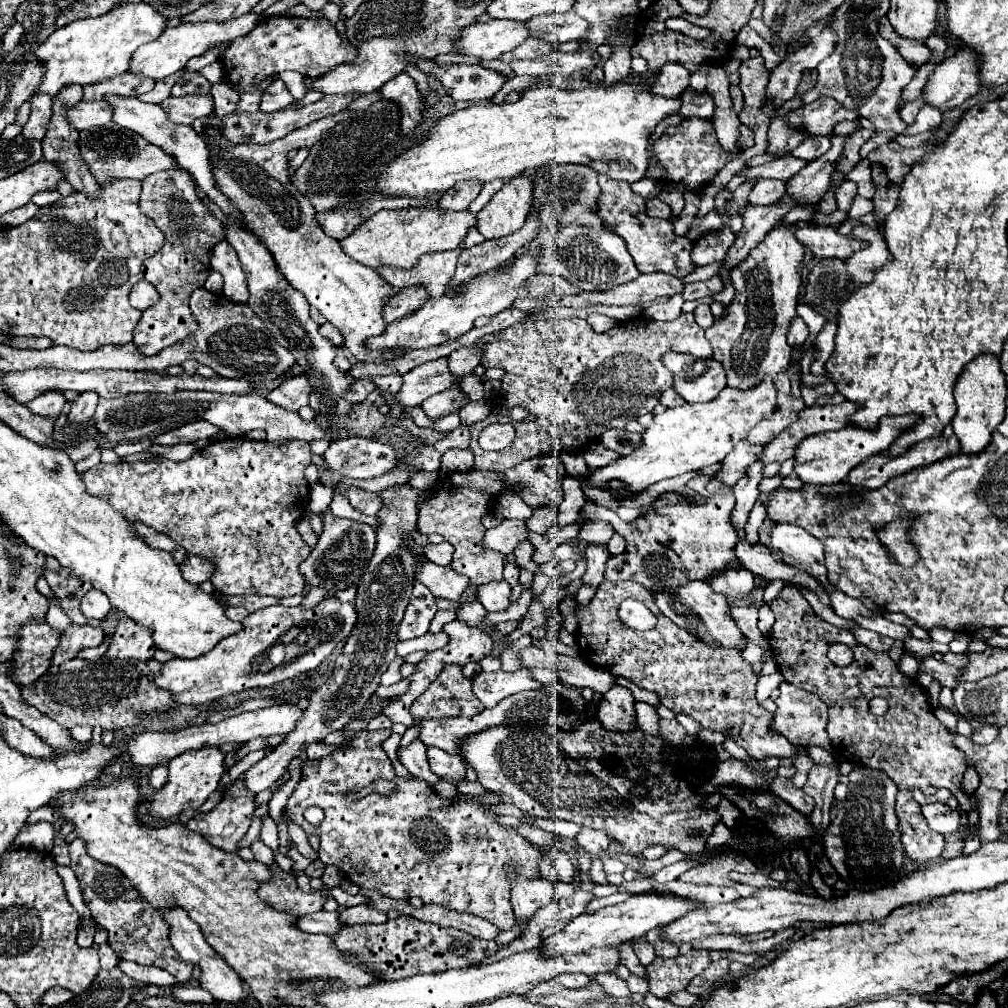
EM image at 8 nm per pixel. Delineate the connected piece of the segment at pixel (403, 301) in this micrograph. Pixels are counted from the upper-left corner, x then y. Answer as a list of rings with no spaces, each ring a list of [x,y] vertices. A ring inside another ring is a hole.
[[[411,285],[411,287],[399,291],[391,299],[391,303],[385,307],[385,311],[383,311],[385,313],[385,319],[387,321],[397,321],[401,317],[411,315],[415,309],[421,307],[423,299],[427,299],[427,297],[429,295],[427,295],[427,289],[423,285]]]

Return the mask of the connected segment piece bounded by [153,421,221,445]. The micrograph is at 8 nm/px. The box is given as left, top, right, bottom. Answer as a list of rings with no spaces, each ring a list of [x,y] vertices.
[[[195,421],[195,423],[187,423],[179,429],[171,429],[159,437],[153,439],[153,443],[159,443],[159,445],[173,445],[173,443],[191,443],[191,441],[197,441],[197,439],[211,439],[215,433],[219,433],[221,429],[207,423],[207,421]]]

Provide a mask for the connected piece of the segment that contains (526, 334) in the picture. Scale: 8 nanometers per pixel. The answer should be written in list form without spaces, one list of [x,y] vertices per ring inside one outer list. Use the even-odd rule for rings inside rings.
[[[681,313],[675,321],[653,321],[647,317],[637,317],[633,321],[617,323],[609,331],[597,333],[585,319],[565,319],[555,323],[531,323],[529,319],[517,323],[515,327],[507,327],[503,333],[493,333],[485,343],[485,355],[481,365],[485,367],[501,367],[505,369],[505,377],[501,379],[501,397],[507,407],[521,405],[529,411],[523,421],[512,421],[507,417],[493,417],[489,415],[485,421],[471,425],[471,451],[475,455],[475,469],[491,469],[491,471],[507,471],[519,465],[525,459],[557,453],[559,449],[579,451],[583,447],[571,447],[573,443],[587,443],[591,437],[599,437],[603,431],[591,431],[593,427],[601,429],[623,429],[629,421],[651,413],[659,403],[659,395],[673,387],[673,373],[665,369],[663,355],[667,351],[673,353],[691,353],[699,359],[709,359],[713,355],[711,345],[703,337],[703,329],[695,323],[693,313]],[[491,423],[511,423],[515,427],[515,441],[511,447],[503,451],[483,451],[479,447],[479,433],[485,425]]]

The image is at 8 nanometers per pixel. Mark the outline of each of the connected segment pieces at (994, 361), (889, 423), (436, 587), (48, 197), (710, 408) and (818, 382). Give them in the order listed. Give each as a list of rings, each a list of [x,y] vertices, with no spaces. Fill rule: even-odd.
[[[977,355],[967,367],[963,367],[957,383],[955,383],[955,403],[957,413],[951,421],[955,435],[963,441],[963,453],[979,453],[987,447],[991,433],[1003,421],[1007,399],[1007,381],[999,365],[997,355]]]
[[[897,415],[897,417],[883,417],[877,423],[877,429],[863,429],[863,427],[845,427],[841,431],[827,431],[827,433],[819,433],[813,437],[807,437],[801,445],[799,451],[795,453],[795,473],[799,475],[799,479],[803,483],[811,483],[811,485],[835,485],[841,483],[843,479],[847,479],[847,475],[861,465],[863,461],[867,461],[869,457],[881,455],[883,451],[887,451],[891,447],[891,443],[905,433],[907,429],[915,427],[921,421],[921,415]]]
[[[417,559],[417,573],[415,577],[429,587],[429,591],[435,597],[443,597],[443,599],[451,599],[451,601],[461,601],[467,589],[475,589],[477,593],[477,585],[471,585],[469,579],[465,579],[465,575],[453,571],[451,567],[441,567],[435,563],[419,563]]]
[[[43,191],[43,193],[37,193],[37,195],[33,195],[33,203],[35,205],[39,205],[39,207],[47,207],[47,205],[53,205],[53,203],[57,203],[57,201],[61,201],[63,197],[61,197],[61,193],[57,193],[57,191]]]
[[[765,377],[759,385],[747,391],[725,387],[713,401],[685,403],[681,407],[667,409],[655,417],[651,427],[643,431],[643,447],[639,451],[595,469],[589,477],[589,483],[599,489],[607,489],[607,481],[619,479],[627,485],[627,489],[643,491],[661,479],[677,477],[687,471],[701,471],[713,463],[723,461],[733,451],[733,447],[747,437],[749,429],[753,429],[765,415],[775,411],[777,389],[771,377]]]
[[[809,373],[809,375],[803,375],[803,381],[807,383],[807,387],[801,387],[801,397],[807,407],[817,405],[819,399],[831,397],[837,393],[837,385],[829,377],[815,377]]]

